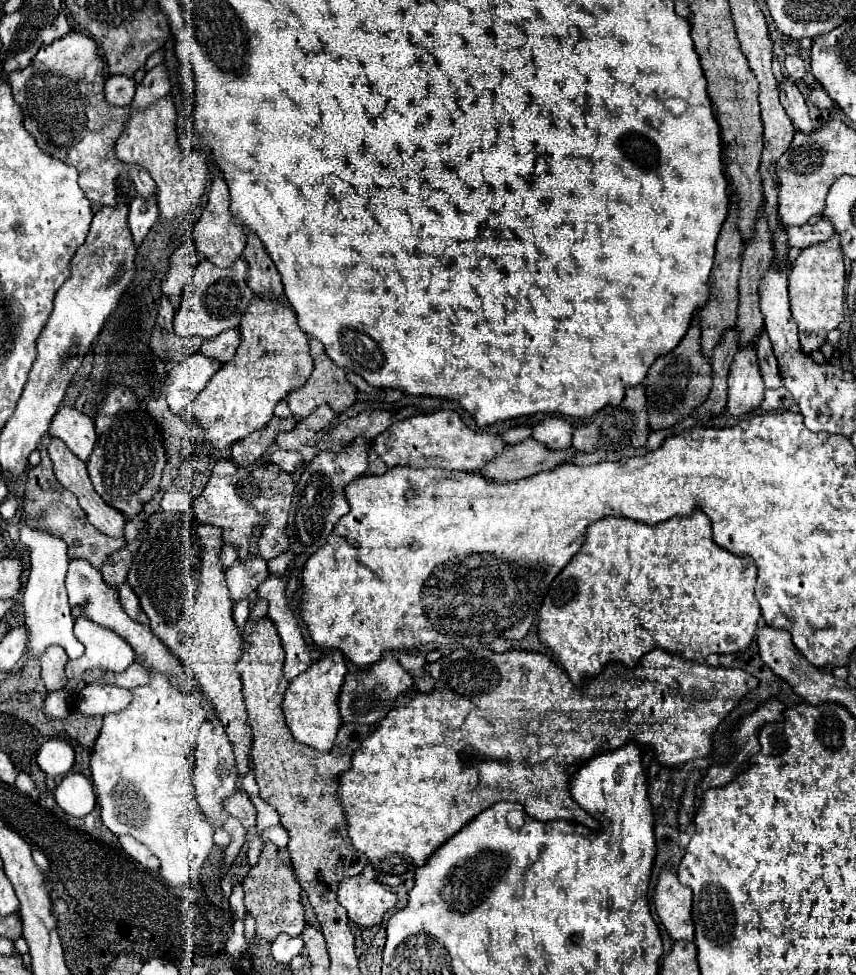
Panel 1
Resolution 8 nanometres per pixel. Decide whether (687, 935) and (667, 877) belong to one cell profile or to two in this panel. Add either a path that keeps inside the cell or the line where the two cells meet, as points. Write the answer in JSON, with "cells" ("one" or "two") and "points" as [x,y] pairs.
{"cells":"one","points":[[671,924],[662,897]]}

